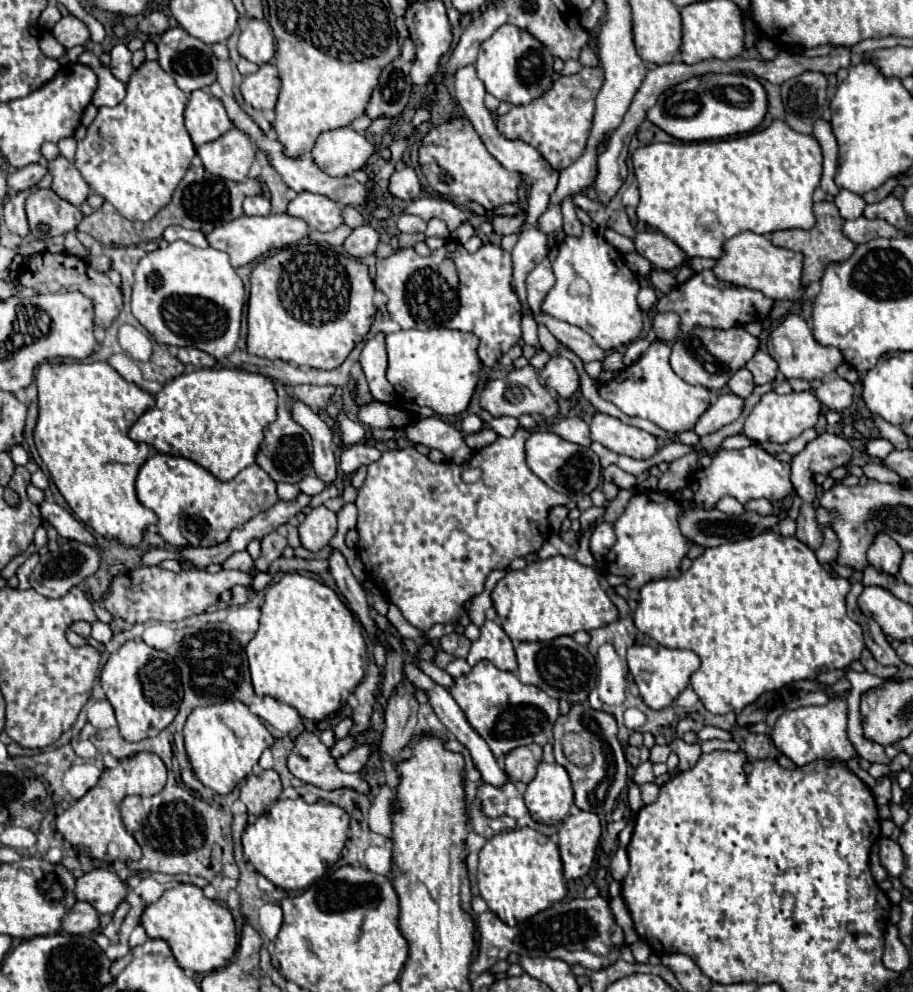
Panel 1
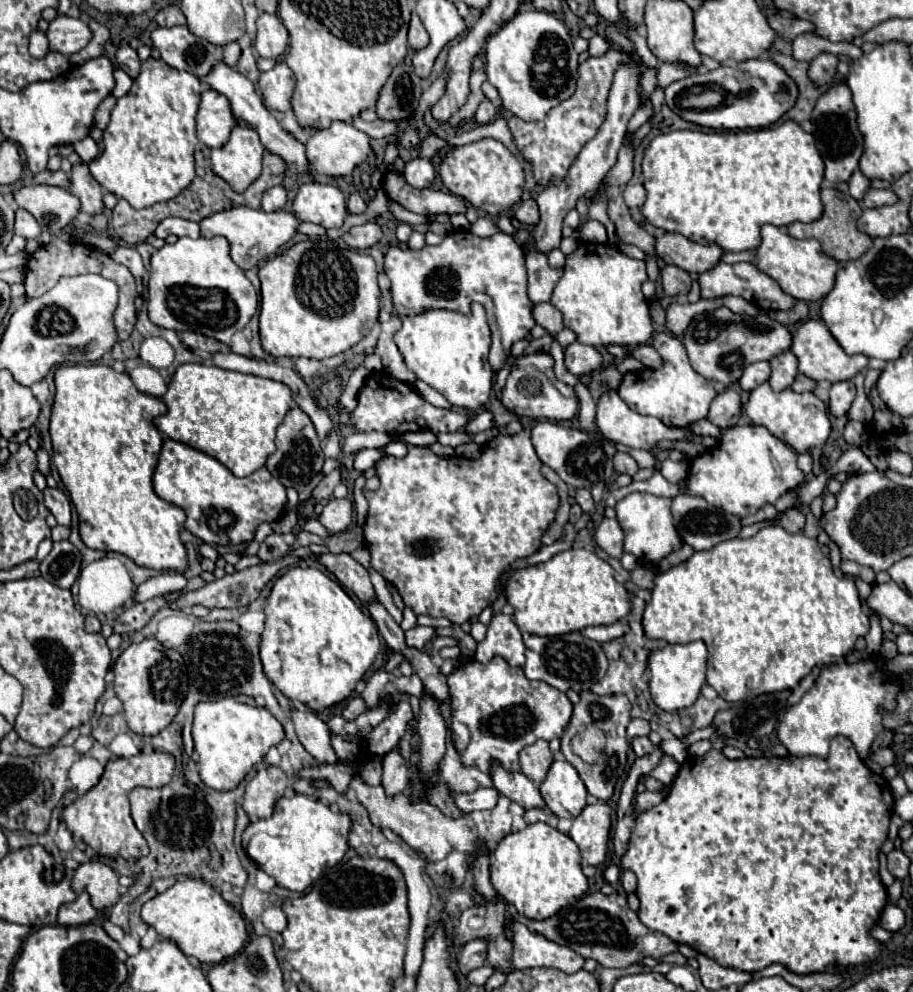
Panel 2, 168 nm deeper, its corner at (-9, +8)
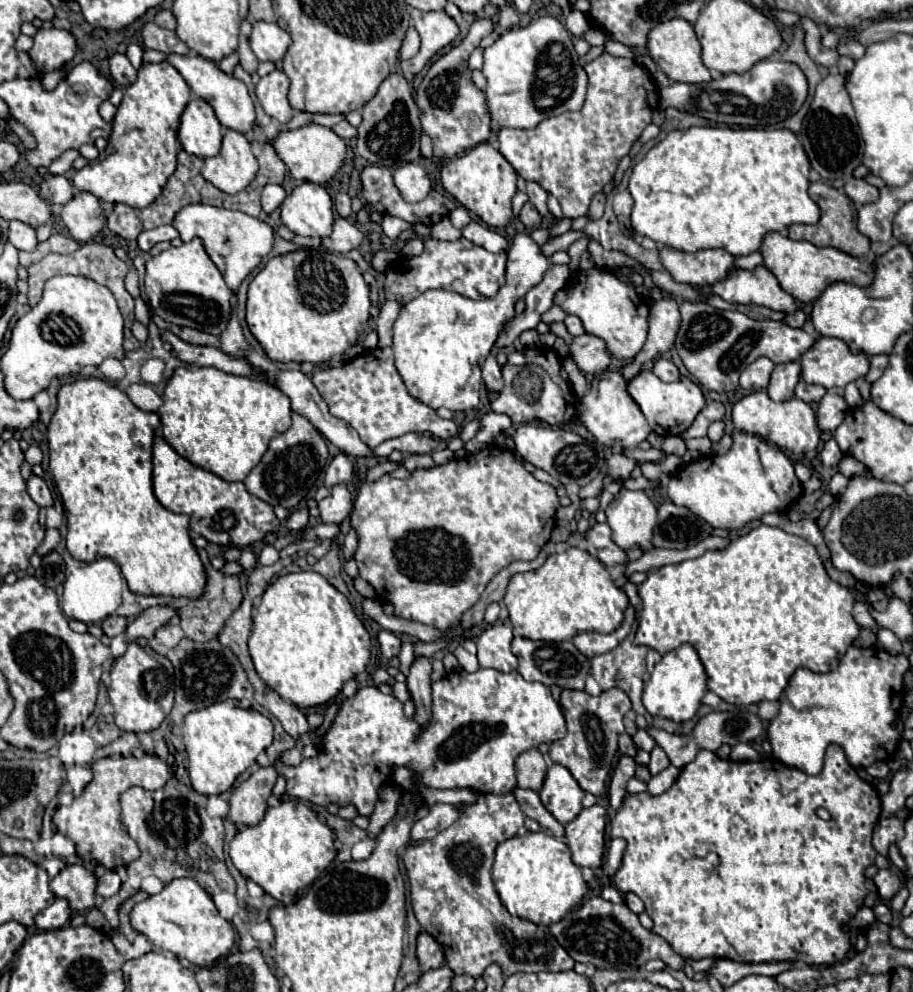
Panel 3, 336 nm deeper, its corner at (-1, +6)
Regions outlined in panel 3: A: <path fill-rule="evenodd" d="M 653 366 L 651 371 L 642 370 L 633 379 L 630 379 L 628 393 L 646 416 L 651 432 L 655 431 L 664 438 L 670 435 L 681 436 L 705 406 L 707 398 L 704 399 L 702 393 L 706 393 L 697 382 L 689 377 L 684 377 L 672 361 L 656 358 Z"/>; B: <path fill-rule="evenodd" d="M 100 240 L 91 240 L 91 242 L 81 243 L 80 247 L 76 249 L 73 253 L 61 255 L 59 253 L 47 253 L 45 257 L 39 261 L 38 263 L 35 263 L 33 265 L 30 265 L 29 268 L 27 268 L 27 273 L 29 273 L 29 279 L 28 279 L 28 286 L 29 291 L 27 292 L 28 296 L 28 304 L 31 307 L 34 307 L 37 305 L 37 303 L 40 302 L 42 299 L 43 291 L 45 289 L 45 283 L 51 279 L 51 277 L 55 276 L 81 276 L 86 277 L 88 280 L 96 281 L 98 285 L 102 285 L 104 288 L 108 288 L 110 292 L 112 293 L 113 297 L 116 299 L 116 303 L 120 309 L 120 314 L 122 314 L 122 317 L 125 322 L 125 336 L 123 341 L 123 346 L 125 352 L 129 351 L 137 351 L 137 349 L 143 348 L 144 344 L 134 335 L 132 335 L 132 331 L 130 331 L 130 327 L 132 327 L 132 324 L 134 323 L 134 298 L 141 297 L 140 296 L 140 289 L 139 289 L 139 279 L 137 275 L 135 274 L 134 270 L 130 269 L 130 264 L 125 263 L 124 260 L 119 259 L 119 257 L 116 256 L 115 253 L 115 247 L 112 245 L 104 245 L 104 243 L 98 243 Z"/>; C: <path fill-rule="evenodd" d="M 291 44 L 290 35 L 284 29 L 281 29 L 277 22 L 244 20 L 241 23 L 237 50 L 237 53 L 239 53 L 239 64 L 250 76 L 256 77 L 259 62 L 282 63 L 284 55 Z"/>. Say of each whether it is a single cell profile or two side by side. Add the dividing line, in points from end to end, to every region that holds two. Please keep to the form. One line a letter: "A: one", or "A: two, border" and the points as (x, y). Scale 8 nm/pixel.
A: two, border (652, 370), (661, 380), (665, 381), (676, 381), (683, 377)
B: two, border (130, 269), (124, 277), (124, 285), (133, 298)
C: two, border (252, 21), (250, 23), (249, 44), (251, 51), (259, 61)

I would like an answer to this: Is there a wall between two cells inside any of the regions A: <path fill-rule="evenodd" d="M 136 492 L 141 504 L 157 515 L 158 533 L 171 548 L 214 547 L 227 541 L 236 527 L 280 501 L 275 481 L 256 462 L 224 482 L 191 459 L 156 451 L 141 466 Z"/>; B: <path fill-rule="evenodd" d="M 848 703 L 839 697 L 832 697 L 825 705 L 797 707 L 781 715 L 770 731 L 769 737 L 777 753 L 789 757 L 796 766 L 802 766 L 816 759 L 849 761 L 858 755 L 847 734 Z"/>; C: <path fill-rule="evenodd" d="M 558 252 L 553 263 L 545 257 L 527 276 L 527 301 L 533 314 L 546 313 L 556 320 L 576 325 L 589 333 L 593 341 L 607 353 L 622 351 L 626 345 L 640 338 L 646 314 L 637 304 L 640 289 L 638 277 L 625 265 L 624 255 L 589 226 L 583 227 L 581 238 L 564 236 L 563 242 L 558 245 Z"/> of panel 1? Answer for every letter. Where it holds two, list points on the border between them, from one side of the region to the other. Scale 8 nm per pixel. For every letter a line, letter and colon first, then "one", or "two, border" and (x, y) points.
A: one
B: one
C: two, border (552, 263), (551, 270), (555, 282), (543, 300), (541, 305), (542, 311)

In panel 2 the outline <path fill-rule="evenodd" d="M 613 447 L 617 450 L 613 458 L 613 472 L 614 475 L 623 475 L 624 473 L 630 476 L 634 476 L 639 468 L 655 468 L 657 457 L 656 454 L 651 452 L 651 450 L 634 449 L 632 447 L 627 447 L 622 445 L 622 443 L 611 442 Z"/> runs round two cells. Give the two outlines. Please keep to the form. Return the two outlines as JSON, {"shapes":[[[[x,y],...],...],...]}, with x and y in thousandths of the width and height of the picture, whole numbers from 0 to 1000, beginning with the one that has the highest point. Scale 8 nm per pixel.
{"shapes":[[[[669,446],[669,448],[676,456],[686,457],[687,459],[690,459],[690,461],[693,461],[697,468],[700,469],[700,472],[717,472],[720,461],[713,454],[694,453],[676,446]]],[[[676,456],[671,462],[671,476],[673,479],[682,479],[683,477],[690,480],[694,480],[700,473],[700,469],[697,468],[693,461],[686,457]]]]}

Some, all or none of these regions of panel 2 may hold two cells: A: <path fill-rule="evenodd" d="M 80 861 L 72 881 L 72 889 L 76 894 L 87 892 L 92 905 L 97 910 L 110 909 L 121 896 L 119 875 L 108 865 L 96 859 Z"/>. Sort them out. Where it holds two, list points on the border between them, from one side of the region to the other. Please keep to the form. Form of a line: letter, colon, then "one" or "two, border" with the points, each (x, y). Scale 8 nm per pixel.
A: one

